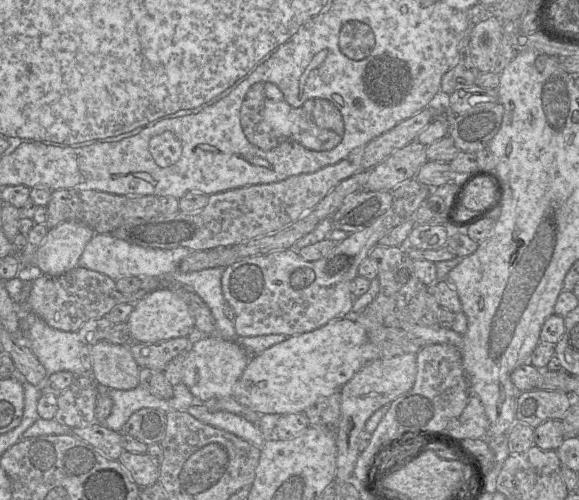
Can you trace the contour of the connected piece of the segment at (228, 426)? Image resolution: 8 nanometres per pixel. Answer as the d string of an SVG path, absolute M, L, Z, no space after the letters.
M204 404L193 405L186 412L202 423L230 432L259 448L265 443L262 427L259 425L260 422L251 423L230 412L212 412Z

